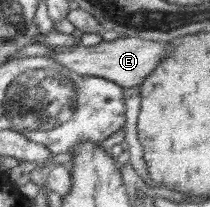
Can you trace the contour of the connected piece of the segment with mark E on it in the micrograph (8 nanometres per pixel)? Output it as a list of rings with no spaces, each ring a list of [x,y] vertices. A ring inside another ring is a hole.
[[[126,36],[125,38],[118,37],[113,41],[101,41],[93,46],[85,46],[85,44],[80,43],[71,52],[59,52],[59,54],[49,56],[49,58],[73,73],[80,74],[80,76],[95,76],[113,82],[121,88],[130,88],[141,85],[148,74],[151,74],[155,69],[155,66],[158,66],[160,61],[168,58],[171,54],[172,48],[167,42]]]

